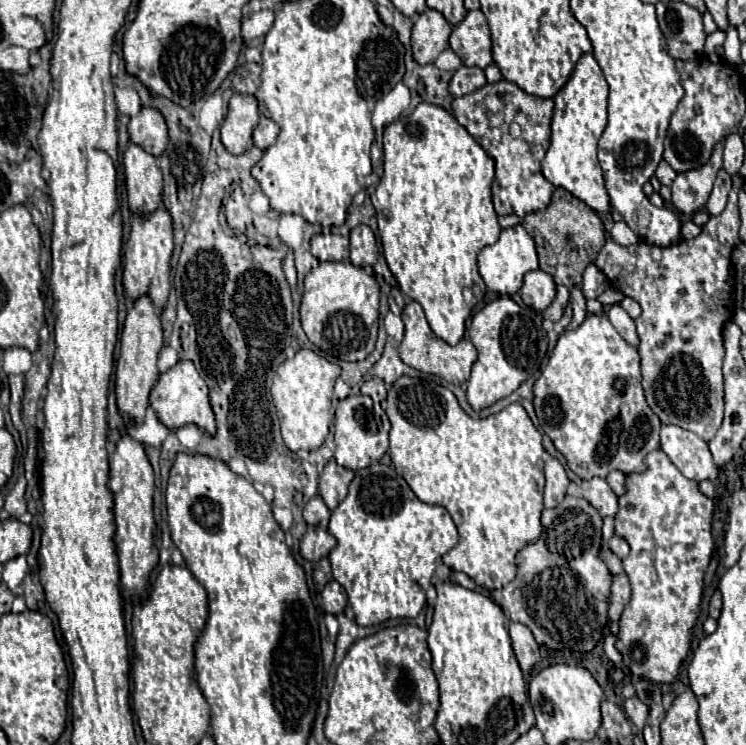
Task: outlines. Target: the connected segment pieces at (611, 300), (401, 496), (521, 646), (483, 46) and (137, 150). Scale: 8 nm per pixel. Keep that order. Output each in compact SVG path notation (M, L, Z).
M607 288L607 290L599 296L599 300L601 300L603 304L619 304L623 298L625 298L625 294L623 294L621 290L613 290L613 288Z
M371 464L355 472L345 500L331 512L329 532L337 538L337 546L329 554L333 578L345 588L355 620L361 626L375 626L401 616L415 618L427 602L425 594L435 568L441 564L441 556L459 542L457 526L449 512L443 506L421 502L395 468L385 464Z
M511 622L509 634L511 634L511 640L513 640L513 650L515 650L515 656L519 660L519 666L523 670L523 674L529 674L531 668L541 660L539 644L535 642L531 630L523 624Z
M481 10L467 12L465 20L451 32L451 48L465 66L487 68L493 64L491 32Z
M129 144L123 154L125 184L129 194L129 206L133 212L153 212L161 204L161 170L155 156L147 154L141 146Z

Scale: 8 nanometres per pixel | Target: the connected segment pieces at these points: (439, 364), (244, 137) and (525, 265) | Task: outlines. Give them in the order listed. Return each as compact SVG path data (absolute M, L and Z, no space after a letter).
M409 302L405 306L401 318L405 322L405 336L403 336L401 346L399 346L399 356L405 364L409 364L411 368L417 368L421 372L441 376L441 378L445 378L447 382L453 382L453 384L463 384L469 378L471 366L477 360L477 350L467 338L459 340L459 344L455 344L455 346L451 346L445 340L437 338L433 334L433 330L429 328L427 320L425 320L423 308L417 302Z
M237 96L229 100L227 120L221 126L221 142L227 152L243 154L251 146L253 128L259 124L257 100L253 96Z
M517 224L513 228L505 228L501 230L501 236L495 244L485 246L479 252L479 272L487 284L489 290L499 292L499 294L517 294L521 284L523 284L523 276L529 270L537 270L537 252L535 252L535 244L533 238L527 234L527 230Z

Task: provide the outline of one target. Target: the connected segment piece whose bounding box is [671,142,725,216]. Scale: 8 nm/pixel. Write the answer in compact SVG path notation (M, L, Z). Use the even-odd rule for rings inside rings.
M719 142L713 150L711 160L697 168L697 170L689 170L683 174L677 174L673 186L671 186L671 202L673 206L681 212L681 214L695 214L699 212L705 202L709 200L709 192L713 188L713 180L717 176L717 172L721 170L721 160L723 160L723 144Z

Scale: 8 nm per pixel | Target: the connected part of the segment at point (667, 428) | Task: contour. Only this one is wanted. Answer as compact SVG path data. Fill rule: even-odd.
M675 424L661 426L661 450L671 458L671 462L683 472L683 476L691 480L707 480L717 478L719 468L713 464L709 456L707 442L697 434L683 430Z

